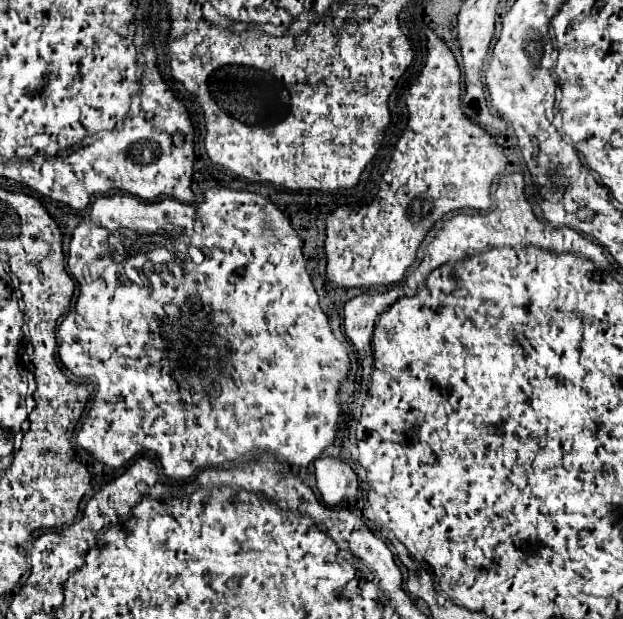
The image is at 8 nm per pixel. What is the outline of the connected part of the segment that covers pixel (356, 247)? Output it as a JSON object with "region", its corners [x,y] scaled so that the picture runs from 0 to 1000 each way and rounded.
{"region":[[[684,45],[681,55],[687,61],[687,97],[652,152],[655,200],[632,239],[623,275],[613,281],[607,317],[594,330],[543,333],[523,346],[523,449],[552,465],[610,465],[639,459],[668,420],[674,391],[703,355],[732,339],[787,336],[787,300],[815,265],[809,233],[796,226],[796,216],[787,216],[751,194],[738,174],[738,113],[722,74],[690,45]]]}

